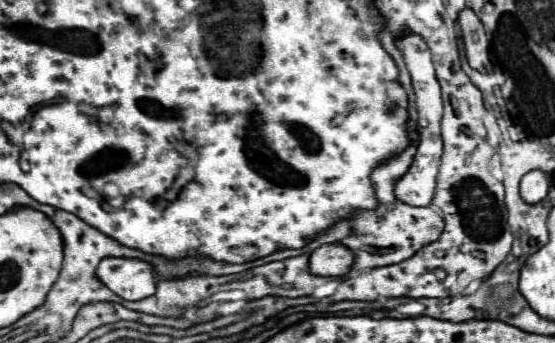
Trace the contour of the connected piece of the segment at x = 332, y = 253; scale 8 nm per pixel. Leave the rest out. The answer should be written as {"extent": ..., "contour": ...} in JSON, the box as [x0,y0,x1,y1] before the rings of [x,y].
{"extent":[309,245,351,277],"contour":[[[323,245],[311,253],[309,267],[315,275],[341,277],[351,269],[351,253],[347,253],[343,245]]]}

